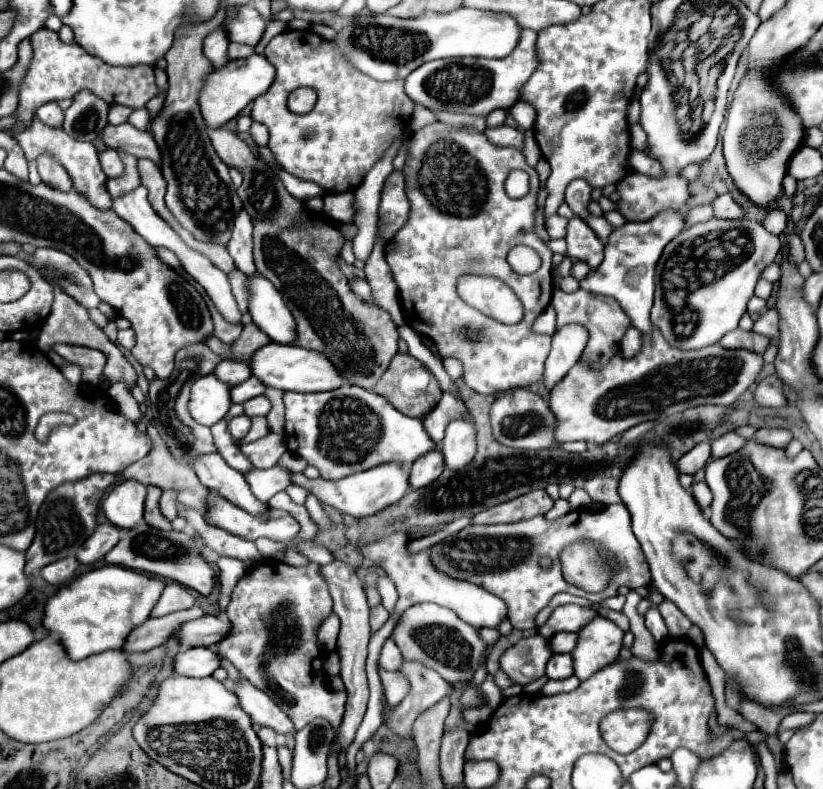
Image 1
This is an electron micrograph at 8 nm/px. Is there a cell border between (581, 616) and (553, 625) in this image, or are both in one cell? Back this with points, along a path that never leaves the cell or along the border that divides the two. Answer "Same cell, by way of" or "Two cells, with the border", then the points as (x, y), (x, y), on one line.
Same cell, by way of (567, 623)

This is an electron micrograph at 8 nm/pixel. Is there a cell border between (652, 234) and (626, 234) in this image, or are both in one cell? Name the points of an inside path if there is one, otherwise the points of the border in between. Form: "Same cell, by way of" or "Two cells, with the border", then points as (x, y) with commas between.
Same cell, by way of (642, 249)

